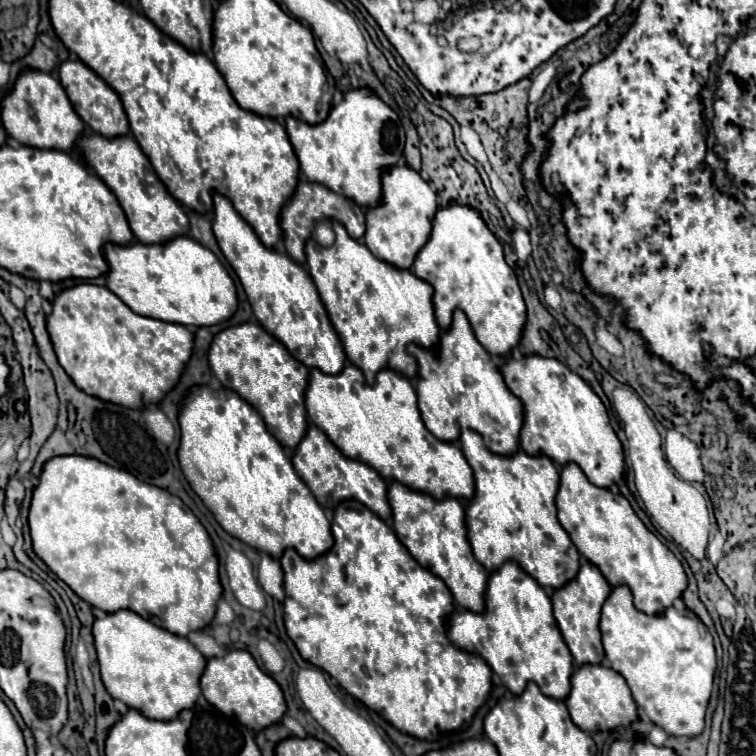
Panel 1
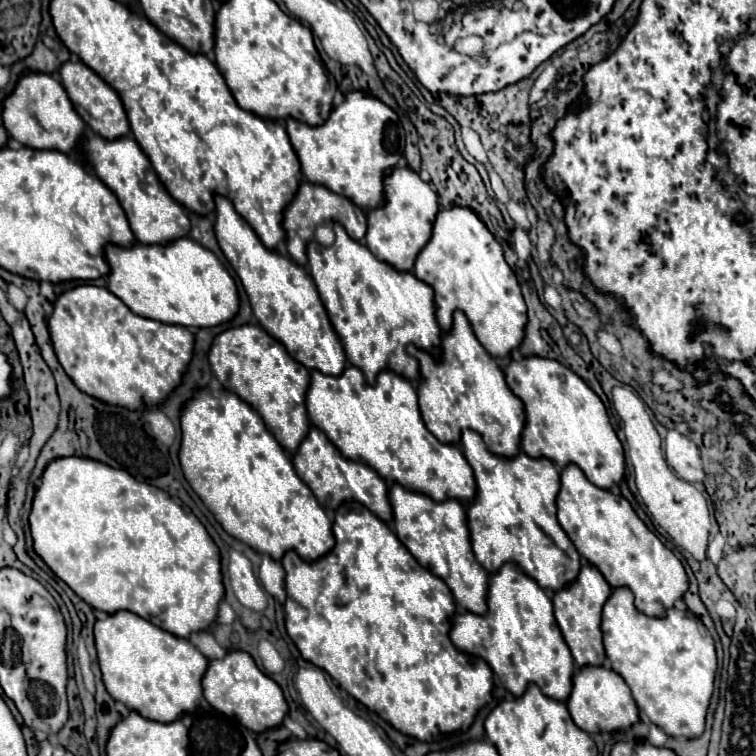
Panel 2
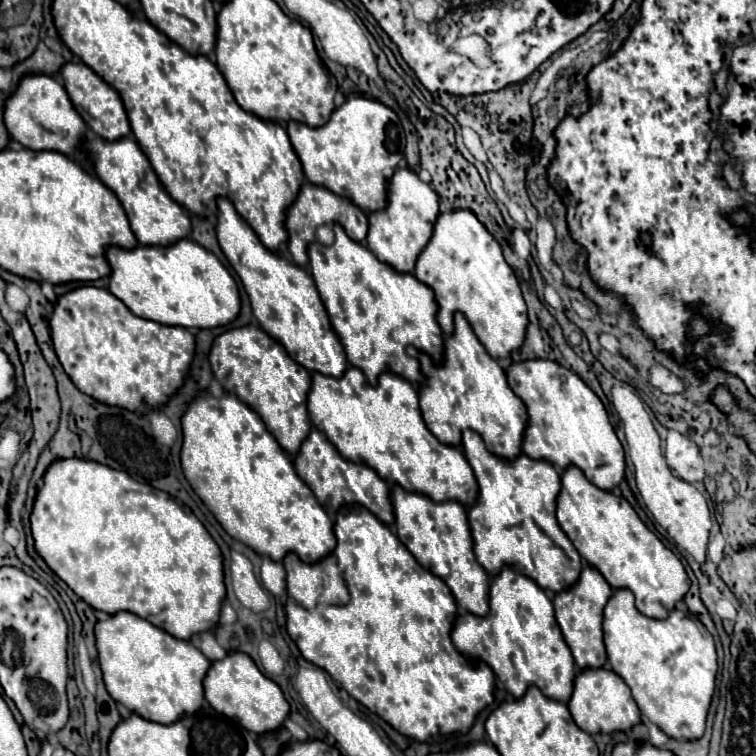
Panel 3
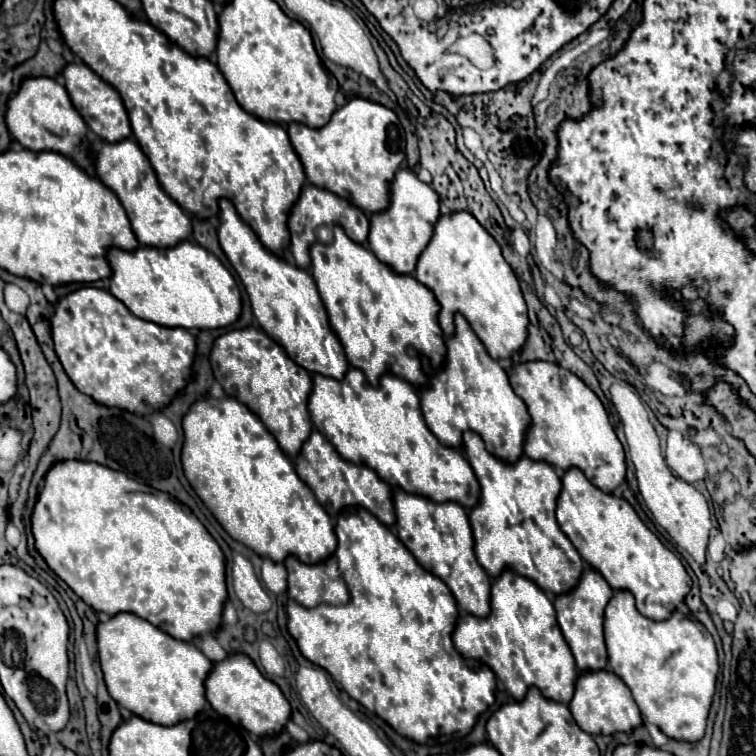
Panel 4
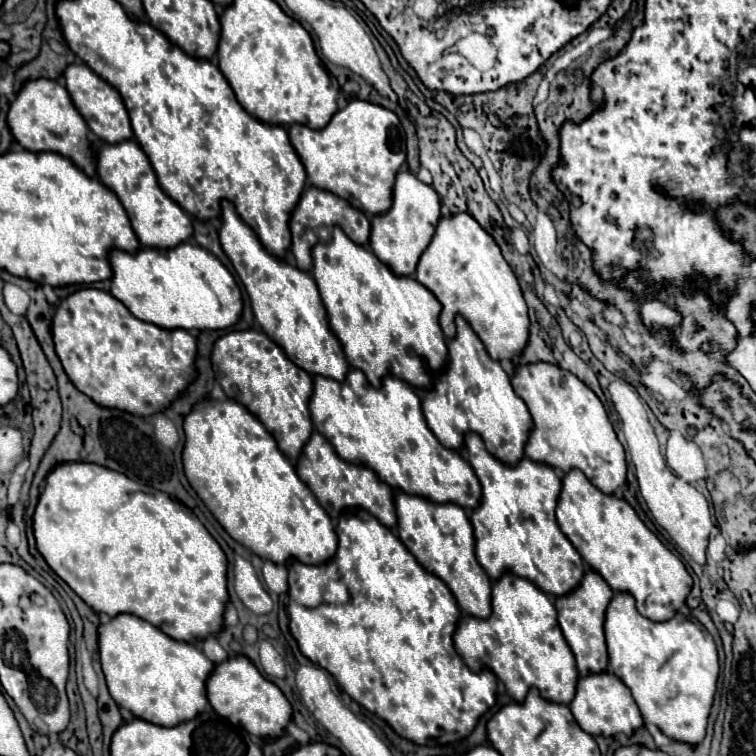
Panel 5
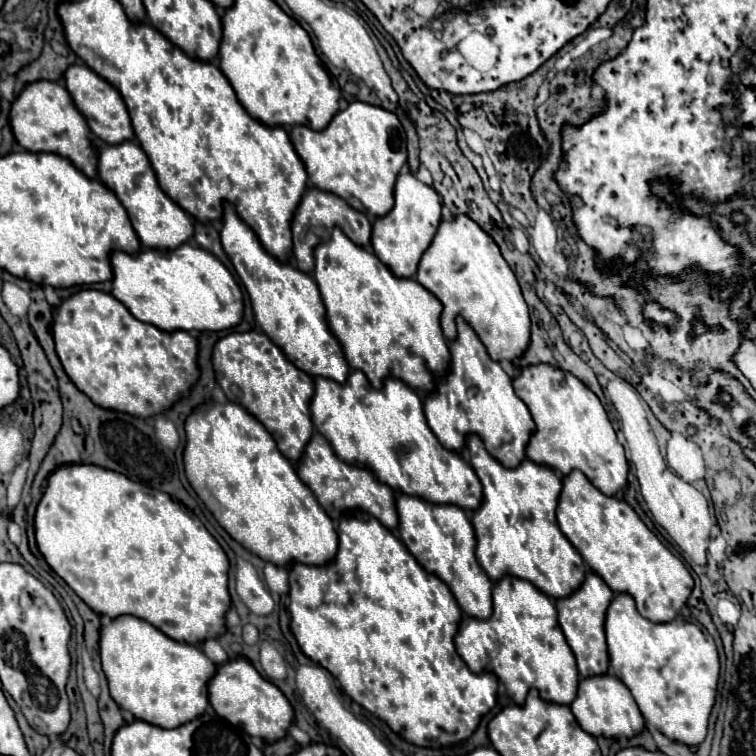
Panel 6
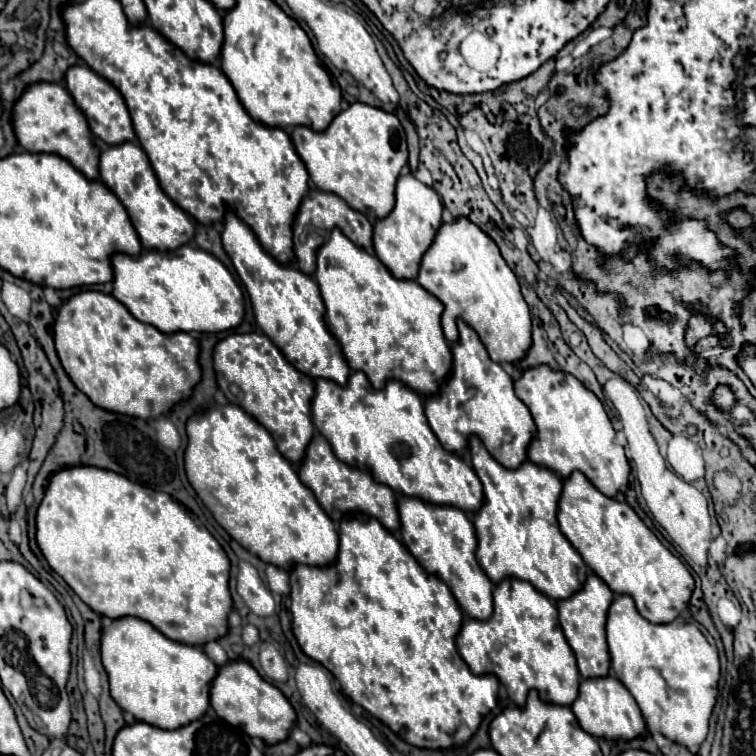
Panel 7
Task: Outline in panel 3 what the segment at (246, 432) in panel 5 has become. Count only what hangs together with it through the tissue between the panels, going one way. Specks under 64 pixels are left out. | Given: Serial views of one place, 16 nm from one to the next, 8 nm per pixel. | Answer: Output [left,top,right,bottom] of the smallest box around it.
[182,392,336,564]

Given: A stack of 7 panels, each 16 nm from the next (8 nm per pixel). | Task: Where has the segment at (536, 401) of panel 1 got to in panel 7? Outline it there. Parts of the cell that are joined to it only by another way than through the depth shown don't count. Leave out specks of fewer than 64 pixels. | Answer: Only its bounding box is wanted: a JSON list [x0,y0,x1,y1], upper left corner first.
[514,368,630,498]

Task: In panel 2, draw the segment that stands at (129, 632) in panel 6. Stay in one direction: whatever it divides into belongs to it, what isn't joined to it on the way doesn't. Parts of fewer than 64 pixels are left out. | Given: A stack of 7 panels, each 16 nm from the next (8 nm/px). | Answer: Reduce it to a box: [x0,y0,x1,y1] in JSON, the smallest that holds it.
[94,610,208,724]

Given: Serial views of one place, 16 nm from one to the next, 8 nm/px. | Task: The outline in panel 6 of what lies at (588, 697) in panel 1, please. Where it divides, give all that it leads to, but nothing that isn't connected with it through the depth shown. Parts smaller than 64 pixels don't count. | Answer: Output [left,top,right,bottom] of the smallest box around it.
[570,674,644,738]

